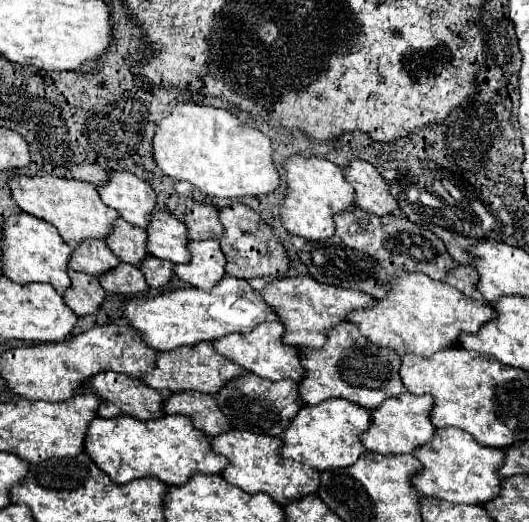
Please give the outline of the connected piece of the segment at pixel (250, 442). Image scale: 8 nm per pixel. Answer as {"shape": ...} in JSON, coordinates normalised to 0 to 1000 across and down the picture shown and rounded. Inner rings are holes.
{"shape":[[[440,822],[433,830],[403,837],[399,852],[403,852],[403,864],[410,864],[414,872],[425,872],[433,879],[433,895],[422,902],[425,921],[456,933],[467,944],[490,944],[490,941],[505,944],[516,956],[524,956],[527,967],[554,964],[561,956],[573,956],[577,948],[599,944],[599,925],[607,925],[603,921],[607,906],[599,898],[527,872],[527,860],[535,856],[527,837],[486,833],[474,826]]]}

